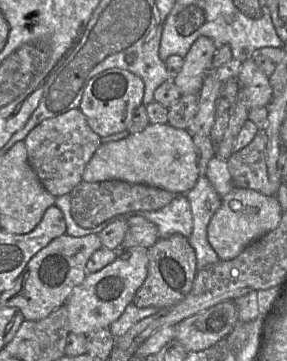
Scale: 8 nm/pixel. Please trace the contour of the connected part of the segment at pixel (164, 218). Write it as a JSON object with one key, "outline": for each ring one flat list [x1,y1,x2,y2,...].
{"outline":[[177,194,168,205,160,210,135,212,135,214,156,225,159,239,176,233,189,238,193,231,191,207,184,194]]}

